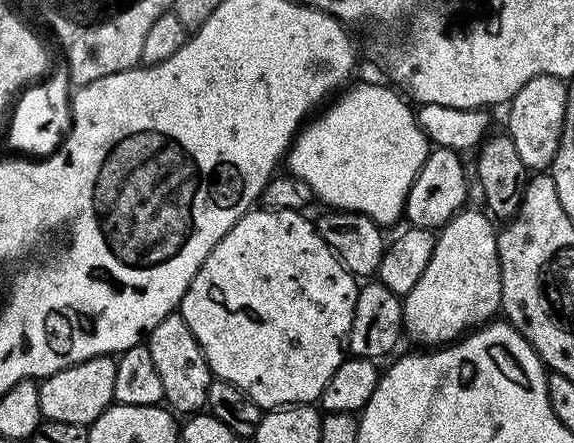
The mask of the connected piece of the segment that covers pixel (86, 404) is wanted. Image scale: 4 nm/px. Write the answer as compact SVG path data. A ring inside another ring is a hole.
M109 356L89 358L80 364L62 368L57 374L46 377L39 384L39 405L44 421L65 422L89 426L107 408L110 408L113 394L113 378L117 378L115 360Z

